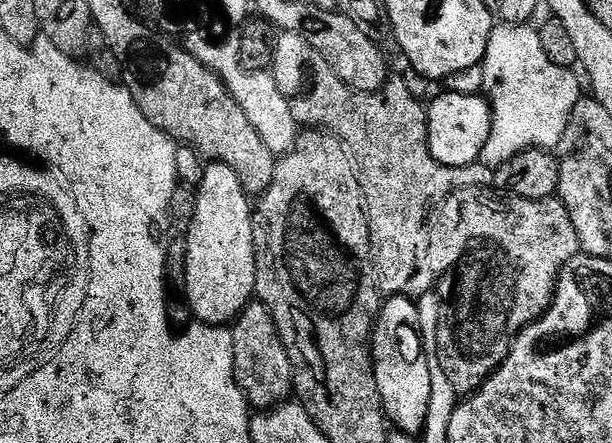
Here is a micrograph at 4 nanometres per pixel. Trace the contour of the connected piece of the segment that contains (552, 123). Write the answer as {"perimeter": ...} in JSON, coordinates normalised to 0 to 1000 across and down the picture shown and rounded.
{"perimeter":[[[825,52],[802,63],[794,126],[784,147],[804,239],[797,345],[814,368],[861,336],[910,330],[931,275],[931,255],[948,226],[943,169],[925,147],[910,149],[884,104],[881,68],[866,63],[864,54]]]}

